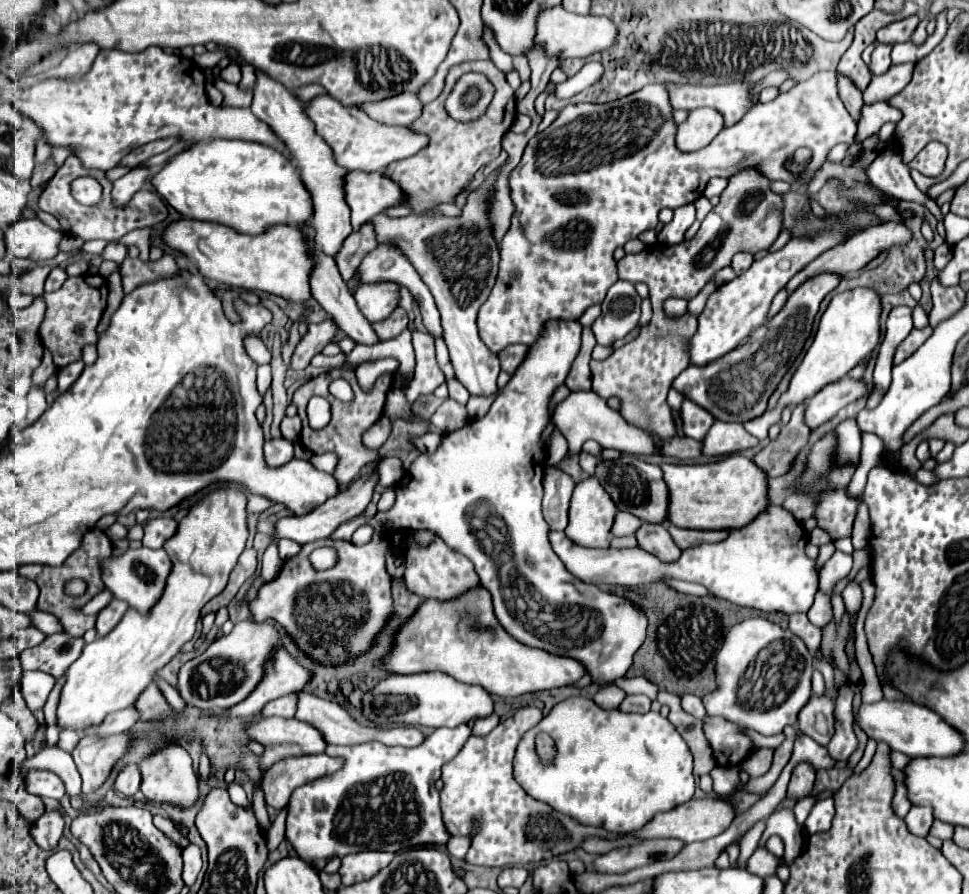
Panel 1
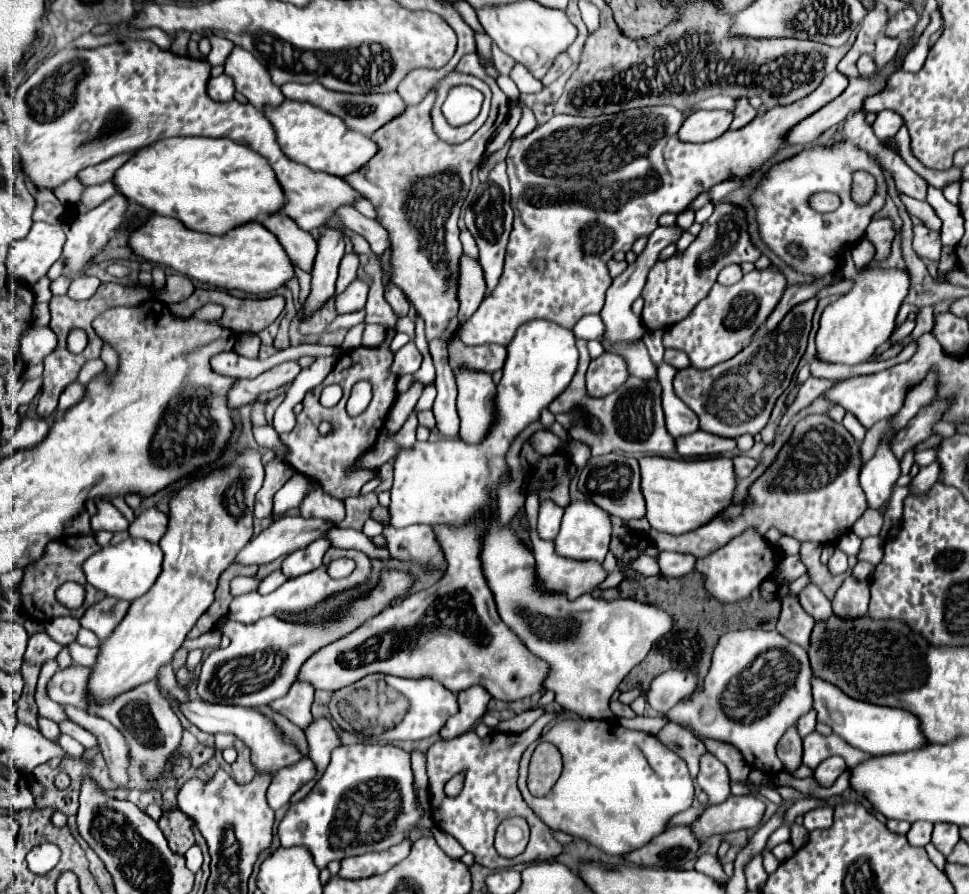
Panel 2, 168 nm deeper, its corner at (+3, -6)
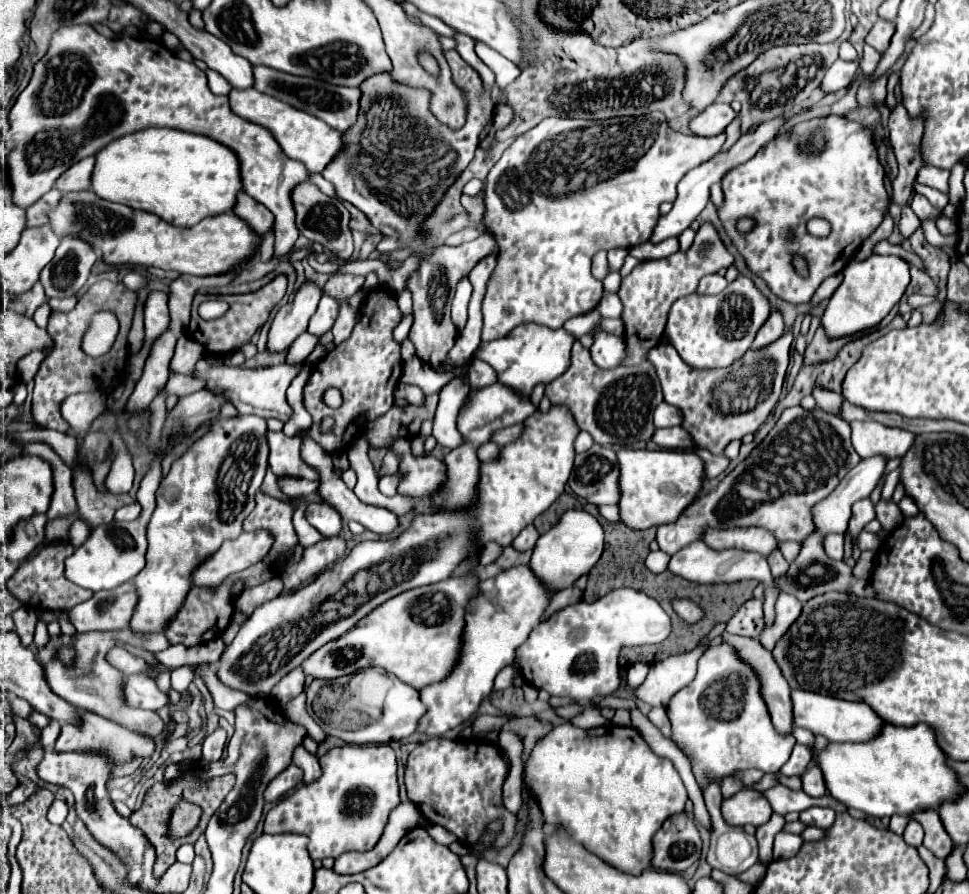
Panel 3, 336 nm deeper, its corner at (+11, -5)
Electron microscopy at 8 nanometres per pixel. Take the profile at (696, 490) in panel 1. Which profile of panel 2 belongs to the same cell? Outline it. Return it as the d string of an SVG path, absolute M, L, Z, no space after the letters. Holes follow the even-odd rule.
M644 456L638 460L642 476L642 492L646 502L646 518L652 528L668 534L684 534L710 522L732 502L736 474L730 458L706 460L674 460L662 456Z

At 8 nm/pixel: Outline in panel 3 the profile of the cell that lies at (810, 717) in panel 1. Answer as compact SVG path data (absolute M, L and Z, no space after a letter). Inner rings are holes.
M796 743L794 749L792 749L790 759L788 759L786 765L780 769L780 773L786 775L786 777L802 775L802 773L806 771L806 765L808 765L808 761L810 761L810 755L812 755L812 749L810 749L810 747L804 747L804 745Z

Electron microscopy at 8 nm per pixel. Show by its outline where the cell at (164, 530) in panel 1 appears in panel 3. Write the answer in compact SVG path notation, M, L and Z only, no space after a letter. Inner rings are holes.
M130 503L130 505L126 505L126 507L122 507L122 509L118 509L116 511L116 521L134 521L134 519L138 519L140 517L140 513L142 513L142 507L140 507L140 503Z

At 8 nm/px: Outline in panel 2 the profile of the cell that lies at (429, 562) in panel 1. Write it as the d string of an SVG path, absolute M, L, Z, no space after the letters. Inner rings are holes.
M380 504L370 512L370 518L380 520L384 524L382 536L386 538L386 548L394 558L416 560L420 564L434 564L436 568L446 570L446 558L434 538L432 528L428 528L426 524L392 528L392 524L388 524L388 508Z

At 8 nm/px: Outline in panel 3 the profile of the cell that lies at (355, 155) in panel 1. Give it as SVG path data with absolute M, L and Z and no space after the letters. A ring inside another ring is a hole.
M254 87L252 89L244 89L244 91L232 89L228 97L230 97L230 107L232 107L232 111L236 115L266 127L274 135L274 139L278 141L282 151L288 157L304 163L304 167L310 173L322 173L324 167L330 161L334 161L334 157L344 149L344 141L342 141L342 133L340 131L332 129L328 123L316 119L314 115L308 115L306 111L294 109L292 105L288 105L288 103L276 99L276 97L270 97L270 95L264 95L264 93L256 91Z

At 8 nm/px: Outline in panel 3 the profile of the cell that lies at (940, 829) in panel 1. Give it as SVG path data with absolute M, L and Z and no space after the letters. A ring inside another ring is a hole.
M920 811L920 815L912 815L912 819L924 827L924 847L930 849L936 857L946 859L952 851L952 839L946 835L940 815L936 811Z

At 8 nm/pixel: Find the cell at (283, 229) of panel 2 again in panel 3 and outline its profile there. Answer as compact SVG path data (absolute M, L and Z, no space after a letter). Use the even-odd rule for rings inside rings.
M244 191L240 193L240 203L236 203L234 213L240 219L244 219L260 235L266 235L266 233L274 231L274 215L272 215L272 211L268 211L262 203L252 199Z

